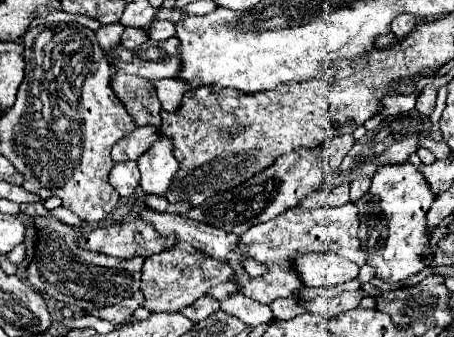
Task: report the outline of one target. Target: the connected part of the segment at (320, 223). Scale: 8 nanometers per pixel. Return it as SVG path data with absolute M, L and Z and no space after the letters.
M346 203L346 205L336 207L336 209L330 209L330 207L320 207L320 209L294 207L294 209L284 211L276 219L270 219L262 225L254 225L250 231L240 235L240 245L242 245L242 251L246 251L252 257L256 257L258 261L266 263L270 267L270 273L266 277L252 279L252 277L248 277L248 273L244 273L244 269L240 269L238 259L230 259L232 261L230 265L236 273L234 281L238 281L242 285L240 293L250 295L250 297L258 299L260 303L268 305L278 297L290 297L292 293L302 289L302 283L292 269L292 257L298 253L322 251L328 255L344 257L344 259L362 267L366 263L366 255L360 249L358 225L360 225L360 219L358 219L358 209L354 203Z

